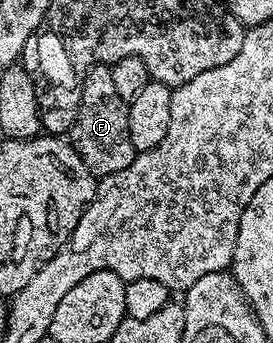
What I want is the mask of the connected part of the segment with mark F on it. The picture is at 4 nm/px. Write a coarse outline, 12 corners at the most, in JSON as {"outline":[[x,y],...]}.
{"outline":[[107,65],[84,77],[70,144],[97,179],[126,171],[128,106]]}

